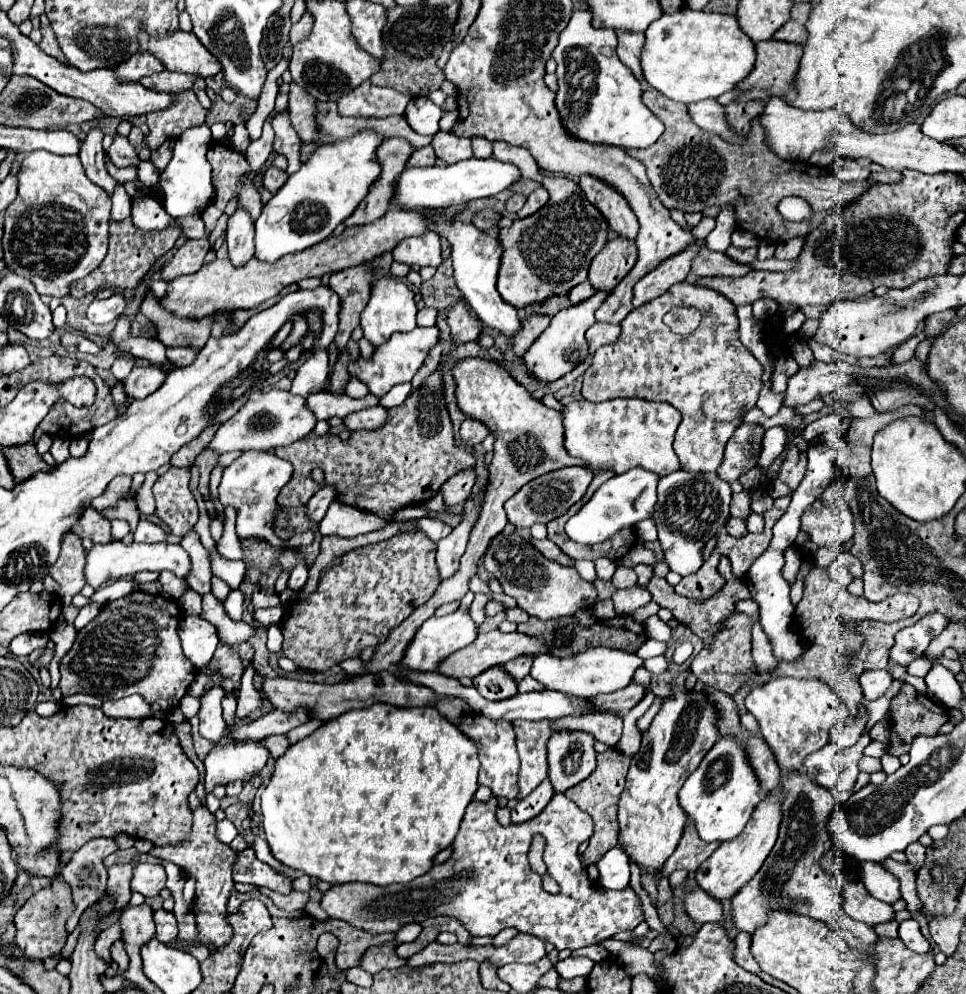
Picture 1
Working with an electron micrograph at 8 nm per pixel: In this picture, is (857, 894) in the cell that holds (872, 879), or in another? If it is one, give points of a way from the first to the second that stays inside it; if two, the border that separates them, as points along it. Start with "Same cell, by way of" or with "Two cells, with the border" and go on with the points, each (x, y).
Two cells, with the border (858, 878), (863, 882), (863, 885), (865, 885), (867, 891), (869, 891), (869, 893), (875, 899), (879, 899), (879, 901), (891, 904)

